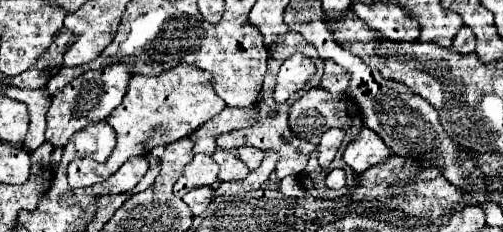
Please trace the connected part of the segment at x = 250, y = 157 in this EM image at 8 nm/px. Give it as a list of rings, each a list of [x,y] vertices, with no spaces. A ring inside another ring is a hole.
[[[251,146],[237,148],[237,154],[247,164],[249,170],[255,170],[259,166],[259,162],[263,160],[263,152],[259,152],[259,148],[251,148]]]

